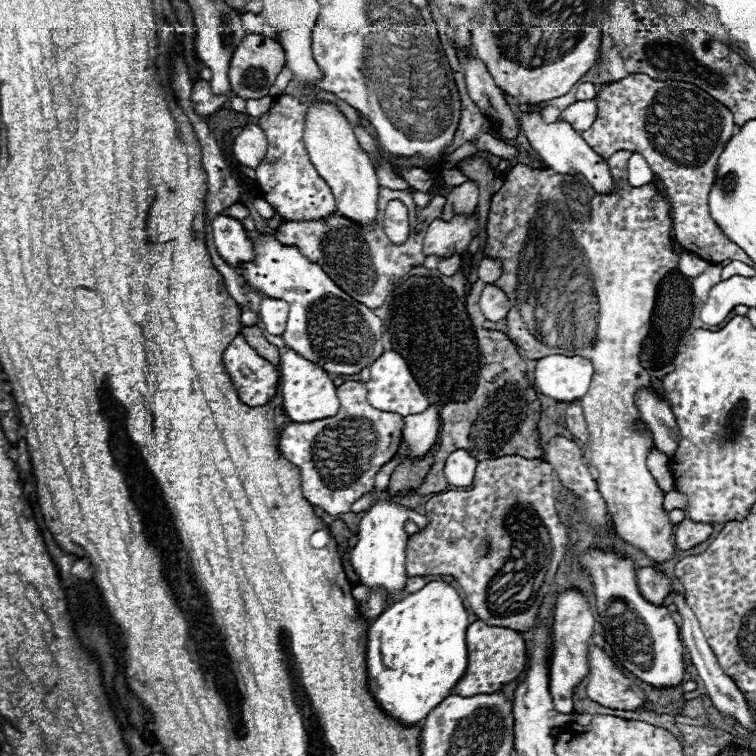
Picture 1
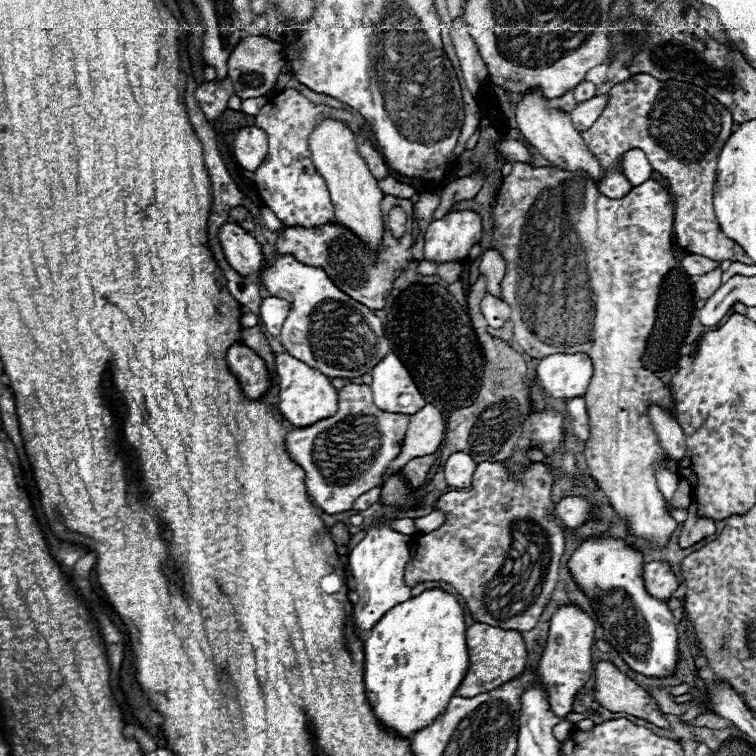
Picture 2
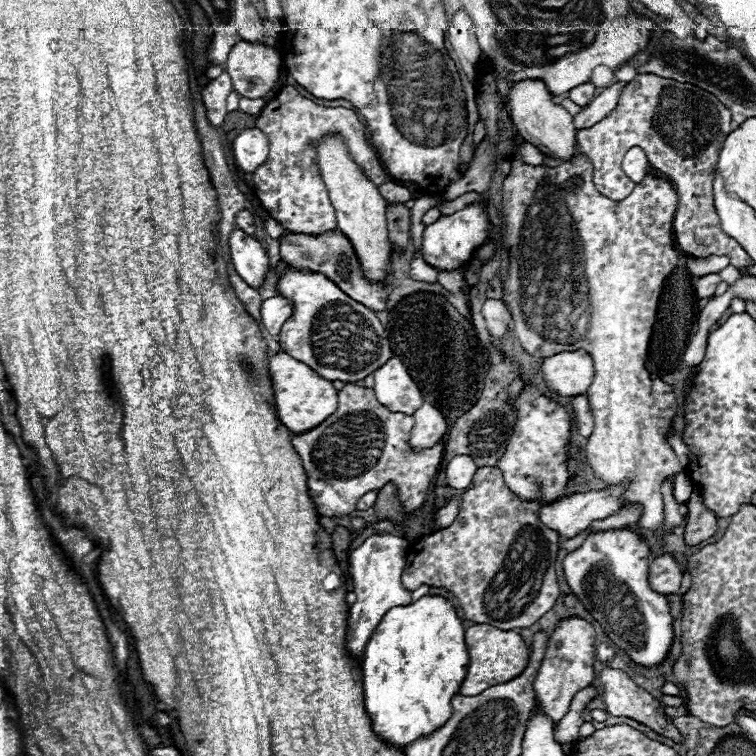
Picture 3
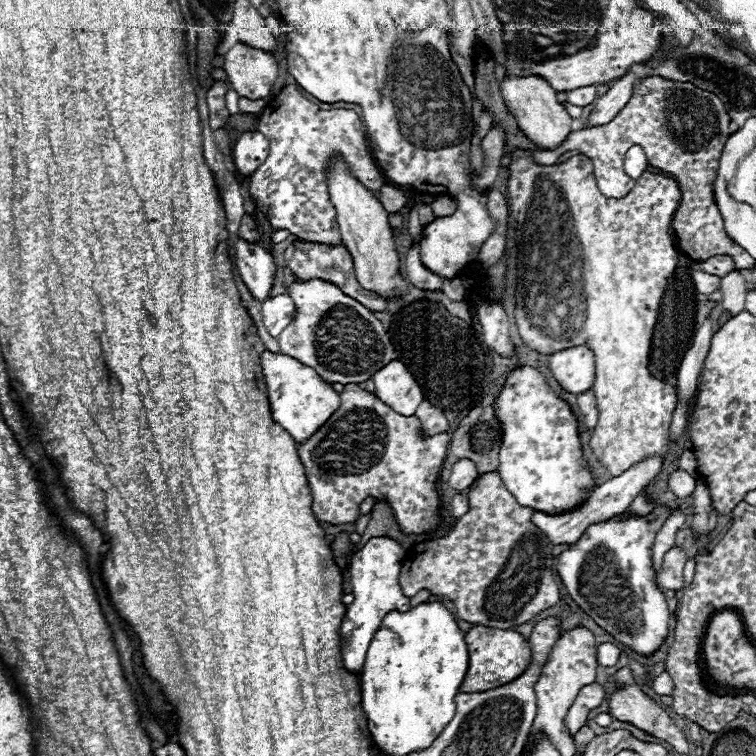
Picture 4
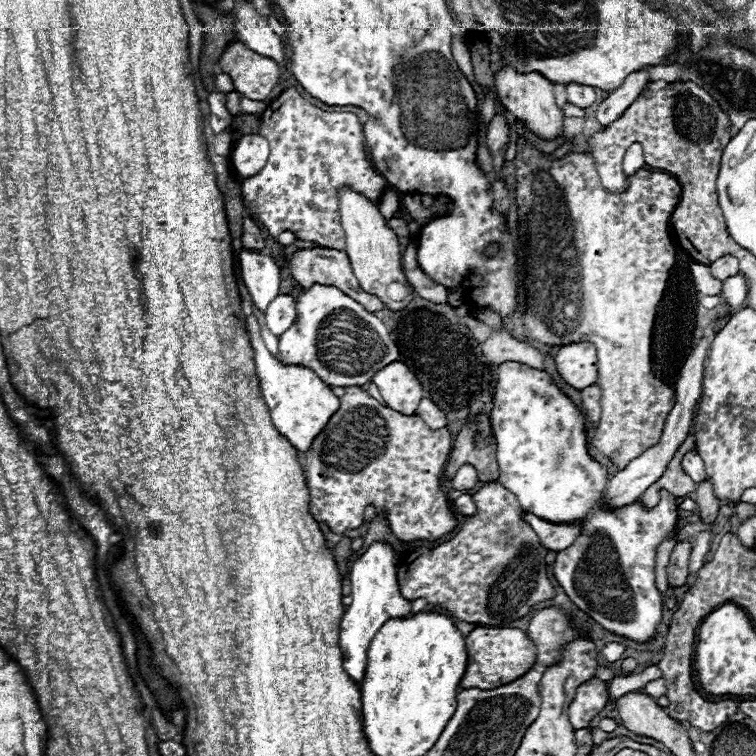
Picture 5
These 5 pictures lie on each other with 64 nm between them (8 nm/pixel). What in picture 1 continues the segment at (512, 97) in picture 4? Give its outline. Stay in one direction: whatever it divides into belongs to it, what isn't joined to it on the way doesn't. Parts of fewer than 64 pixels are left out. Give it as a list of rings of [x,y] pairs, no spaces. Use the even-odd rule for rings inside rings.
[[[538,110],[522,112],[518,122],[520,122],[520,130],[526,134],[530,146],[536,150],[536,154],[544,160],[544,164],[548,168],[556,170],[558,174],[584,174],[586,180],[592,184],[592,188],[596,188],[596,192],[600,192],[600,194],[610,192],[614,178],[610,174],[608,162],[602,156],[598,156],[568,122],[558,120],[558,122],[548,124],[542,120],[542,114]]]

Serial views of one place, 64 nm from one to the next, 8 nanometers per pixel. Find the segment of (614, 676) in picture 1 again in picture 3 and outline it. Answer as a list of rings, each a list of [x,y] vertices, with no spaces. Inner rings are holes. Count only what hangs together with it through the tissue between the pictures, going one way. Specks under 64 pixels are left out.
[[[604,668],[600,674],[600,684],[602,684],[602,700],[606,704],[606,710],[612,716],[626,716],[636,720],[638,724],[648,726],[650,730],[658,732],[664,738],[674,740],[676,744],[682,744],[682,736],[678,732],[678,728],[672,724],[672,720],[664,714],[660,702],[656,698],[652,698],[646,690],[642,690],[640,686],[634,684],[634,680],[624,672],[624,670],[612,670],[612,668]]]

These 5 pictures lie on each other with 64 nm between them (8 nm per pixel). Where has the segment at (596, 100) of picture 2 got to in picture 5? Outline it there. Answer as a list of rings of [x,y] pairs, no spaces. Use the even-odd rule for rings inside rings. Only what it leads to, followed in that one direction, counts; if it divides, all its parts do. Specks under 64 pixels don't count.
[[[634,72],[632,76],[628,76],[628,80],[624,80],[624,84],[618,90],[610,92],[608,98],[598,106],[596,110],[598,122],[608,126],[614,120],[618,120],[628,110],[628,106],[648,88],[650,82],[652,80],[646,72]]]

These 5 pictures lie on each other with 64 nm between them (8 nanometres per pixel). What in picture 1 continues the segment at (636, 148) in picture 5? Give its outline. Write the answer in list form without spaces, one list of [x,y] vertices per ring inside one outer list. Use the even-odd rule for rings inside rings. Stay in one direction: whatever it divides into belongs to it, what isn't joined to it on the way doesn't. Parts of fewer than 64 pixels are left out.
[[[634,152],[634,154],[630,156],[630,160],[628,160],[628,182],[630,182],[630,186],[638,188],[638,186],[648,184],[648,182],[652,182],[652,180],[654,180],[654,172],[650,170],[648,162],[644,160],[642,154]]]

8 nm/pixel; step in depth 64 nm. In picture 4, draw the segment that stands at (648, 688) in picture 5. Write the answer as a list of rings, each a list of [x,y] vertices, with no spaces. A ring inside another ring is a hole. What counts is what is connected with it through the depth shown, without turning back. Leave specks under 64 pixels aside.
[[[662,672],[654,682],[652,682],[652,690],[658,694],[658,696],[668,696],[672,692],[672,680],[666,672]]]

